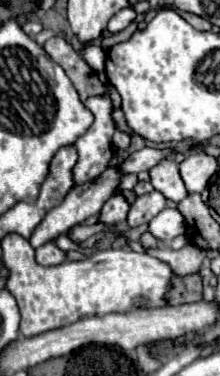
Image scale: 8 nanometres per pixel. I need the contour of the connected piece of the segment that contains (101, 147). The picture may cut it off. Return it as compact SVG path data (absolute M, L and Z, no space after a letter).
M104 94L104 98L88 98L84 106L94 114L94 122L74 142L74 148L78 152L78 162L72 168L74 186L94 182L108 168L114 154L112 134L116 128L110 116L112 114L110 96Z

